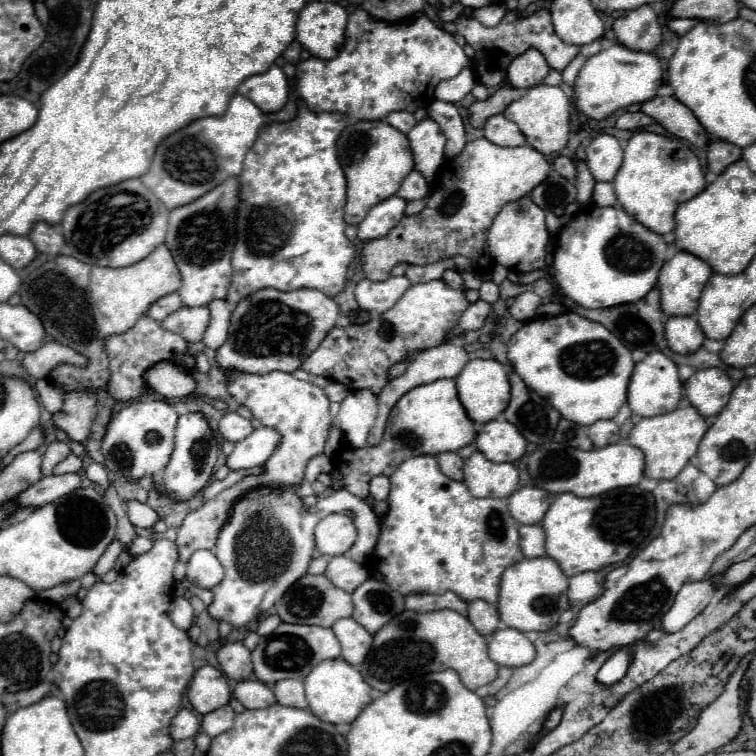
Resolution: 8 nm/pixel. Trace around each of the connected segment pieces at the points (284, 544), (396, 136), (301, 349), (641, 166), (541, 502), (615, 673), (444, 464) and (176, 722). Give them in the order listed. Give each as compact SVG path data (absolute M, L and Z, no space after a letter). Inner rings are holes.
M260 486L250 490L232 506L228 526L222 526L216 542L216 558L226 570L224 580L212 588L214 602L208 612L216 620L226 620L232 626L246 626L262 612L274 606L278 598L306 572L314 554L314 526L330 512L352 512L358 532L358 546L352 546L348 556L354 562L366 564L374 556L374 546L380 534L380 520L372 506L346 490L338 490L326 498L326 504L304 506L294 486Z
M362 120L348 122L348 126L340 134L338 150L348 182L348 202L344 212L346 224L354 224L354 226L360 224L366 218L368 210L376 202L382 202L384 198L396 194L400 182L414 170L414 160L406 134L398 132L390 124L384 124L384 120L376 120L374 126L372 122L362 122ZM354 152L358 152L358 158Z
M258 290L250 298L238 302L238 306L234 308L228 340L216 350L216 362L220 368L234 368L256 374L268 374L272 370L294 372L296 368L300 368L304 358L318 348L328 330L334 328L338 314L338 304L318 290ZM284 326L294 328L284 330Z
M636 132L624 150L624 162L614 178L614 190L620 206L648 230L668 234L674 230L674 212L678 204L694 198L706 188L700 160L690 144L680 138L666 138L654 132Z
M520 488L508 498L508 510L518 524L538 524L550 506L550 494L540 488Z
M626 650L616 652L616 654L600 668L600 672L598 672L598 676L596 676L598 682L602 682L602 684L606 684L606 686L618 682L618 680L624 676L626 668L628 668L628 660L630 660L630 654L628 654Z
M442 452L436 456L438 466L442 470L442 474L446 474L452 480L462 480L462 464L464 460L456 454L456 452Z
M182 708L170 724L170 736L176 742L186 740L186 738L194 738L198 732L200 732L200 720L196 718L196 714L192 714L186 708Z

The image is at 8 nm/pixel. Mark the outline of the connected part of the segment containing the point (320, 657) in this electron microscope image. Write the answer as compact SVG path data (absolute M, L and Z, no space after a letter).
M282 622L268 638L260 638L260 644L252 650L252 664L254 664L254 674L260 682L274 684L284 678L302 680L316 664L338 656L340 656L340 644L330 628Z

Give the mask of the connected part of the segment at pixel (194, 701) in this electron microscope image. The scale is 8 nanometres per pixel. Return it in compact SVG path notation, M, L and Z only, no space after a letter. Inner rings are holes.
M214 666L198 668L188 686L188 700L202 716L226 706L230 702L230 686L226 676Z

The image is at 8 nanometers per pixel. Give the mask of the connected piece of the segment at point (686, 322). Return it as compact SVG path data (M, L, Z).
M672 316L666 322L668 348L676 354L692 354L704 342L704 332L692 316Z

